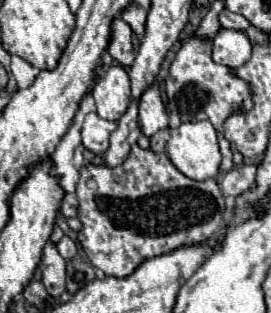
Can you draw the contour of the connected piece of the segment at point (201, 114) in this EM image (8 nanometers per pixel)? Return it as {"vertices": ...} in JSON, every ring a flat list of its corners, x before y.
{"vertices":[[191,37,175,55,169,75,165,79,165,91,167,91,167,109,169,109,169,119,171,127,179,127,185,121,211,121,217,137,219,137,219,147,221,147,221,171,227,173,233,169,233,151,231,143,223,135,223,121,237,109,247,111,251,109,251,99,249,99,249,85,241,81,239,77,231,75,225,65,217,65,211,59,211,45,209,41,201,41,197,37]]}

